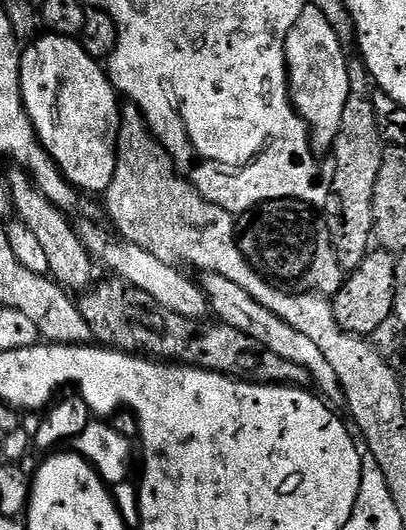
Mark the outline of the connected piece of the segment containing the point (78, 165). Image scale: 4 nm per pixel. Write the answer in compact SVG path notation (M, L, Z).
M44 33L19 55L23 107L48 156L80 192L102 195L113 184L121 98L100 59L89 56L75 38Z

